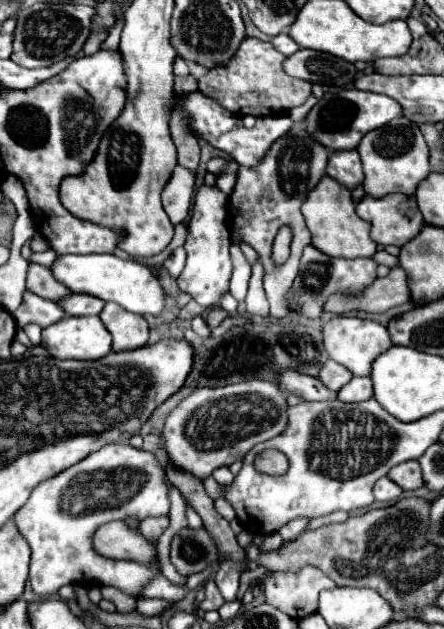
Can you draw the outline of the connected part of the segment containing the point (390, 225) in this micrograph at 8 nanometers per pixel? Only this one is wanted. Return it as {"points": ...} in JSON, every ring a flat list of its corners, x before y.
{"points":[[400,193,384,197,364,195,362,201,356,203,356,213,372,225,370,237,378,245,402,247,424,225,414,195]]}

